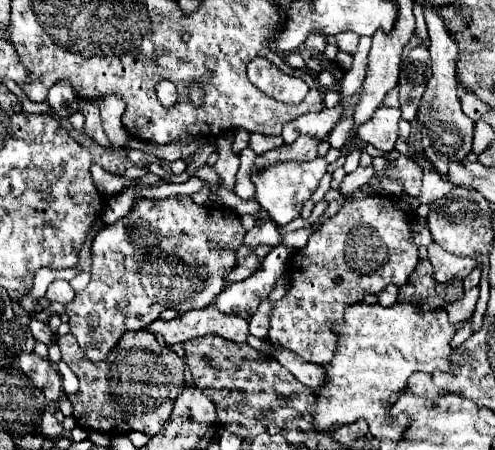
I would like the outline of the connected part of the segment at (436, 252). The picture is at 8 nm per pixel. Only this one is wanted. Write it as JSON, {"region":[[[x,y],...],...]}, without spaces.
{"region":[[[436,242],[428,246],[428,260],[434,266],[434,280],[438,282],[448,282],[452,278],[466,278],[474,270],[474,260],[470,256],[450,254]]]}

